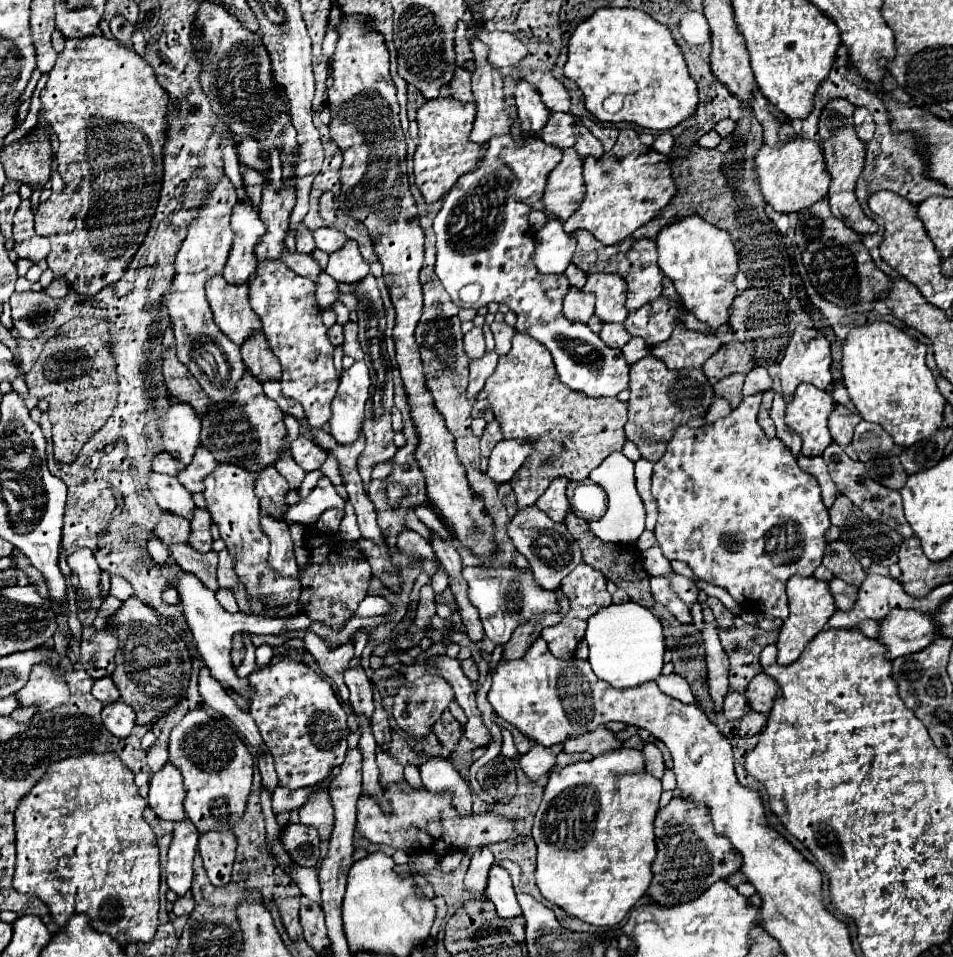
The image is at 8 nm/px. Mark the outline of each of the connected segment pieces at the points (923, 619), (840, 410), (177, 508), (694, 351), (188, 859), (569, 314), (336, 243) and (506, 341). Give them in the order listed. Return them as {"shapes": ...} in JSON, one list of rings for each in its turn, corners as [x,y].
{"shapes":[[[[894,608],[894,612],[886,614],[886,620],[878,622],[878,642],[886,646],[884,656],[888,660],[894,660],[898,656],[906,656],[906,654],[912,654],[912,652],[920,652],[934,638],[936,638],[934,622],[924,612],[918,612],[918,610],[898,610],[898,608]]],[[[836,404],[834,412],[830,414],[830,420],[828,420],[828,428],[830,428],[830,434],[832,434],[834,442],[840,444],[840,446],[846,446],[846,444],[852,440],[854,426],[856,426],[860,420],[862,420],[862,418],[860,418],[858,414],[852,414],[846,406]]],[[[150,472],[148,488],[162,510],[180,514],[186,520],[192,518],[194,500],[192,500],[190,492],[186,492],[186,488],[182,488],[182,484],[178,484],[176,476],[164,476],[158,472]]],[[[678,324],[674,326],[670,340],[652,346],[652,354],[660,358],[670,370],[700,368],[720,346],[722,342],[716,338],[716,334],[692,332],[684,328],[684,324]]],[[[190,820],[174,822],[172,842],[168,848],[168,860],[166,860],[166,882],[170,890],[174,890],[178,896],[190,890],[192,882],[192,860],[196,854],[198,844],[198,830]]],[[[570,286],[564,300],[564,314],[570,320],[588,322],[594,312],[594,294],[584,294],[582,290]]],[[[330,226],[312,230],[312,236],[314,236],[314,242],[316,242],[316,248],[318,248],[318,250],[324,250],[326,254],[342,248],[344,242],[348,240],[342,232],[338,232],[338,230],[330,228]]],[[[494,322],[490,328],[492,328],[494,340],[496,340],[496,354],[504,356],[510,350],[510,340],[516,330],[512,326],[508,326],[506,322]]]]}

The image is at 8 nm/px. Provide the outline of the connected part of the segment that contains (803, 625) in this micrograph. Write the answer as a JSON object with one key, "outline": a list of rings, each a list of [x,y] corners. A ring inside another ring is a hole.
{"outline":[[[792,576],[786,584],[786,594],[788,594],[788,606],[790,606],[790,616],[784,620],[780,634],[778,634],[778,664],[788,666],[792,662],[796,662],[802,654],[802,650],[806,648],[806,644],[826,626],[828,618],[834,614],[836,606],[834,606],[834,598],[826,586],[826,582],[816,580],[814,576]]]}

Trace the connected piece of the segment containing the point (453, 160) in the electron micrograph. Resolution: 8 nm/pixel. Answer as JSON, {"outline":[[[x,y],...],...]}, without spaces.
{"outline":[[[440,96],[434,100],[426,100],[418,108],[418,126],[420,126],[420,144],[414,154],[414,176],[416,186],[422,192],[426,204],[434,204],[444,194],[450,192],[454,182],[474,170],[478,166],[478,160],[482,158],[480,146],[470,142],[472,122],[476,116],[476,108],[472,102],[460,102],[452,96]]]}

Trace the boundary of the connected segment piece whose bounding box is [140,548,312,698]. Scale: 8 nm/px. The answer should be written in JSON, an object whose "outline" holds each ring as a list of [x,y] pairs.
{"outline":[[[146,548],[140,550],[140,558],[144,562],[144,566],[148,568],[158,568],[158,572],[162,574],[162,578],[166,578],[166,582],[170,586],[174,586],[178,590],[178,598],[180,598],[180,608],[182,608],[182,616],[194,636],[194,642],[196,642],[196,648],[198,648],[198,654],[202,656],[204,664],[210,668],[210,674],[222,684],[222,686],[228,686],[232,690],[236,690],[238,694],[250,698],[250,688],[248,688],[247,678],[238,678],[236,676],[236,670],[232,666],[231,649],[228,647],[232,644],[232,638],[236,632],[252,632],[252,634],[286,634],[286,632],[294,632],[294,630],[306,630],[312,622],[310,618],[306,616],[306,612],[302,614],[294,614],[290,616],[290,620],[282,620],[282,618],[272,618],[272,616],[254,616],[254,614],[242,614],[242,612],[236,612],[236,614],[230,614],[226,612],[218,600],[214,598],[214,592],[204,588],[202,582],[190,574],[190,572],[184,572],[182,568],[178,568],[178,564],[158,564]]]}

